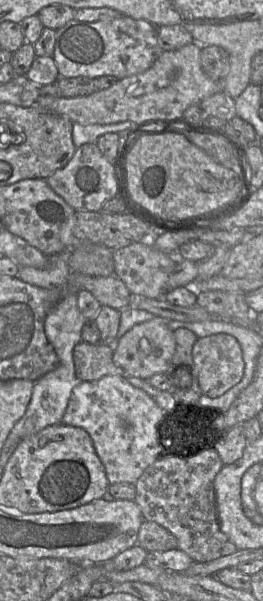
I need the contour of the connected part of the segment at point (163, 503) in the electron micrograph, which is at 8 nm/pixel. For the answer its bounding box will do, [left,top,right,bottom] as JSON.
[135,448,237,562]

